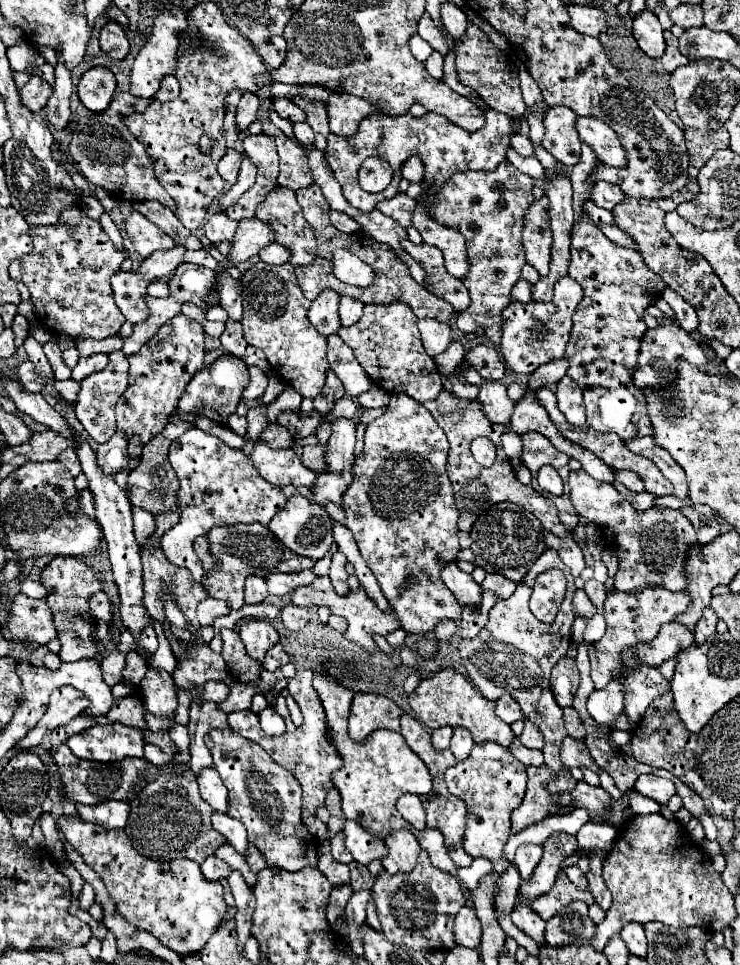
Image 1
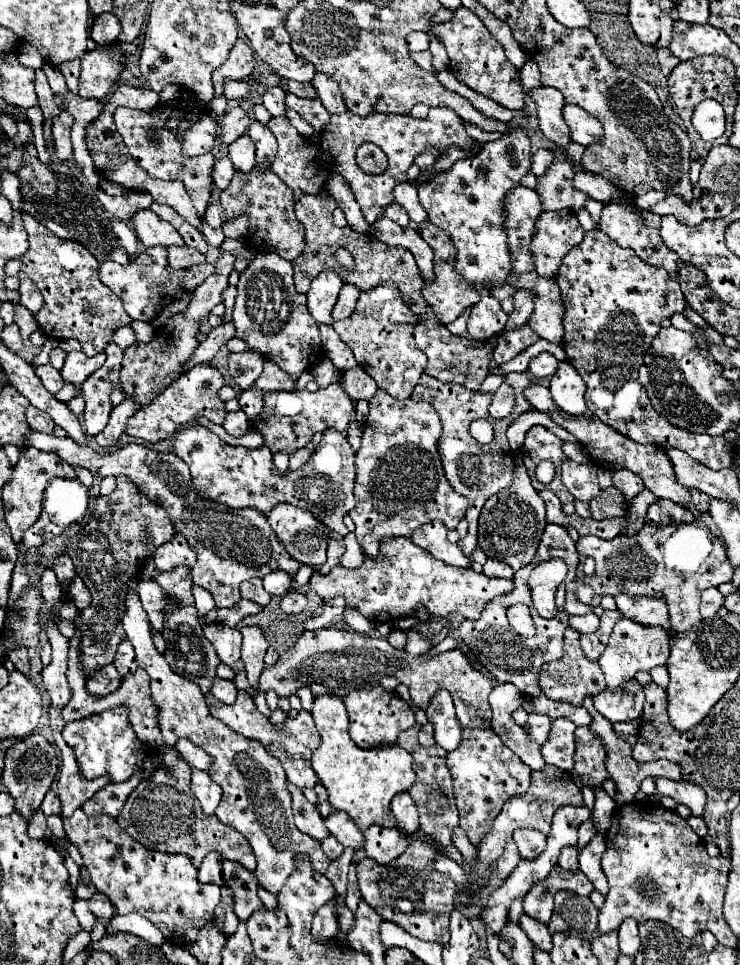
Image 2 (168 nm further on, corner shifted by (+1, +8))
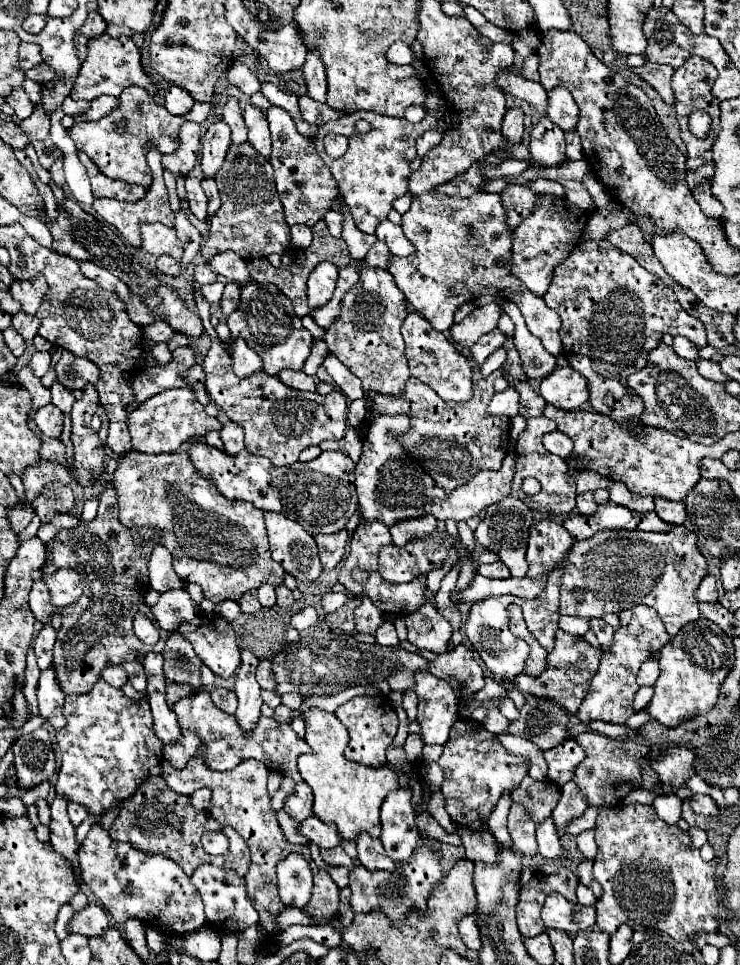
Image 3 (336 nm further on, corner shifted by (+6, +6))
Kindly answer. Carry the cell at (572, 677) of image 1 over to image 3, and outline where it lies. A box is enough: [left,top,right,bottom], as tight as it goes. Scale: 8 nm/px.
[517,630,601,714]

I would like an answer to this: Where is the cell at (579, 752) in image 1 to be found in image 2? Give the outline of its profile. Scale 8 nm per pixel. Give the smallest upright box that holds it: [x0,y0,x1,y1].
[574,726,610,788]

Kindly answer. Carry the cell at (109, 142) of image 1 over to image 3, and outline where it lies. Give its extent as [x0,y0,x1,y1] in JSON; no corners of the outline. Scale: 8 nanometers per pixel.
[67,86,213,188]

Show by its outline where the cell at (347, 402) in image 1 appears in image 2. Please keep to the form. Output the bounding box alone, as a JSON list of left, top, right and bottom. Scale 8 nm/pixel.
[250,384,354,456]

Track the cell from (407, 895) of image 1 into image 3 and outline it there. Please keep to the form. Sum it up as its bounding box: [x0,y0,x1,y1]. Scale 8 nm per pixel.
[349,846,445,922]

